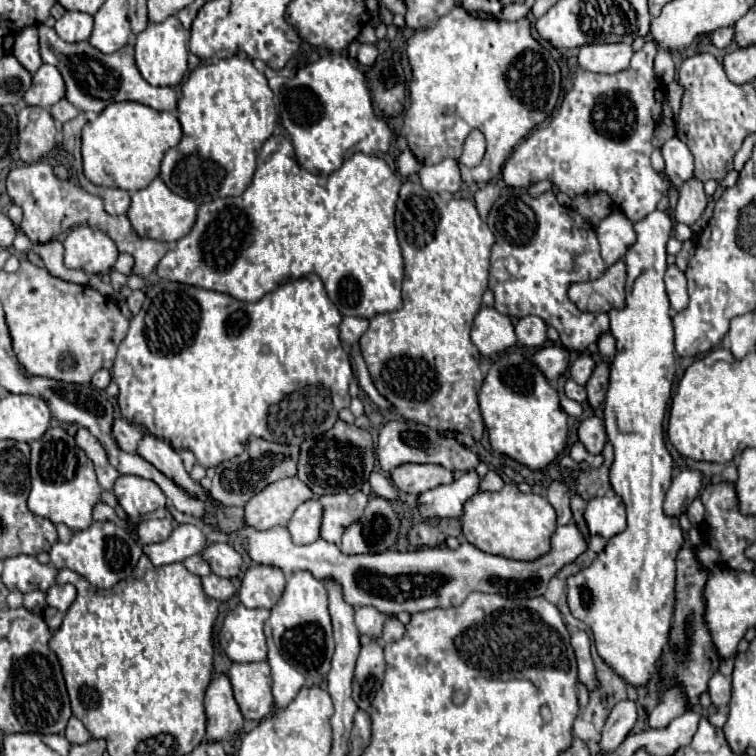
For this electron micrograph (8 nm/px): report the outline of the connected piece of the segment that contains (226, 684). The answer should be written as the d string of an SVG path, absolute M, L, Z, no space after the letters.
M220 674L214 676L206 690L206 742L226 742L244 724L242 712L232 696L230 680Z

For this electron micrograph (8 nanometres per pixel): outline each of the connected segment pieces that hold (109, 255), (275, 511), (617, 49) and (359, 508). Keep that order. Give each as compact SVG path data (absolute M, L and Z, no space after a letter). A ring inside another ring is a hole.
M82 224L68 232L64 240L64 264L86 274L108 274L118 258L118 248L110 236Z
M284 478L266 486L246 506L246 522L256 530L288 526L294 510L314 498L314 492L300 478Z
M588 44L578 52L578 64L590 72L616 74L626 70L634 50L630 44Z
M358 490L352 496L350 494L324 494L318 499L324 504L320 536L326 542L334 542L336 546L340 546L340 538L344 530L364 514L368 496Z

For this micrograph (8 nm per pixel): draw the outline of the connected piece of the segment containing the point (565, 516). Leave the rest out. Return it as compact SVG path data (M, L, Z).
M554 480L548 486L548 502L554 506L556 514L558 514L558 526L564 526L572 520L572 512L570 512L570 490L568 484Z

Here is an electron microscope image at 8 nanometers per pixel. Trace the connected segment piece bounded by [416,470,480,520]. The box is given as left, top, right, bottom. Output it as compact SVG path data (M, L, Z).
M470 470L462 474L458 480L446 486L436 486L434 490L428 490L418 496L416 508L422 516L422 520L430 518L458 518L462 520L464 504L468 498L472 498L478 492L480 476Z

